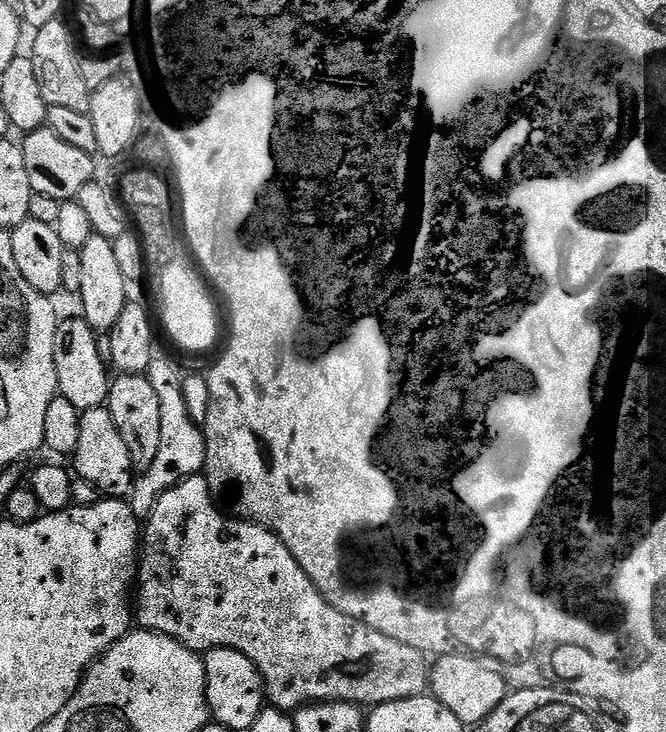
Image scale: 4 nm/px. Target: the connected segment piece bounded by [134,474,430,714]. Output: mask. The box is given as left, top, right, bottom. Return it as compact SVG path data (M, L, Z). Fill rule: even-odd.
M202 474L186 478L172 489L166 490L158 498L153 512L146 519L146 527L142 532L142 551L138 556L138 591L134 596L134 616L141 629L174 638L178 642L182 642L182 646L201 654L206 654L212 648L233 648L246 654L246 658L250 658L250 662L254 662L254 666L258 666L258 674L264 683L267 703L271 707L279 708L280 711L289 714L295 713L296 709L303 708L305 704L346 702L361 706L375 706L395 700L423 696L429 691L430 660L425 653L414 650L414 646L406 646L406 642L386 638L386 634L366 626L361 620L355 620L334 610L334 606L330 606L330 602L326 602L326 598L318 590L318 586L314 586L314 582L310 582L306 570L302 570L302 566L298 566L294 554L290 554L288 547L279 540L272 529L263 528L262 525L254 524L251 520L243 518L231 520L230 517L223 516L216 509L215 503L217 504L217 501L208 488L208 479Z

